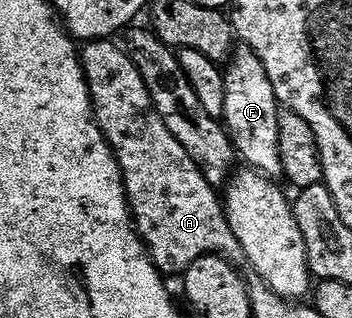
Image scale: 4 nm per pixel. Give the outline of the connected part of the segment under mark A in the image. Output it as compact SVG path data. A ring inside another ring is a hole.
M91 39L80 50L82 71L86 73L86 86L90 89L90 104L94 108L94 120L106 142L114 151L114 158L122 170L122 187L126 189L126 203L130 206L130 217L138 237L146 243L150 260L163 275L177 275L185 270L196 256L220 254L229 262L238 264L243 261L240 240L232 232L226 219L223 199L219 191L204 180L200 168L184 152L183 146L164 128L164 120L156 116L156 108L148 96L148 88L144 88L144 80L140 80L140 72L136 72L136 64L128 54L111 39Z

